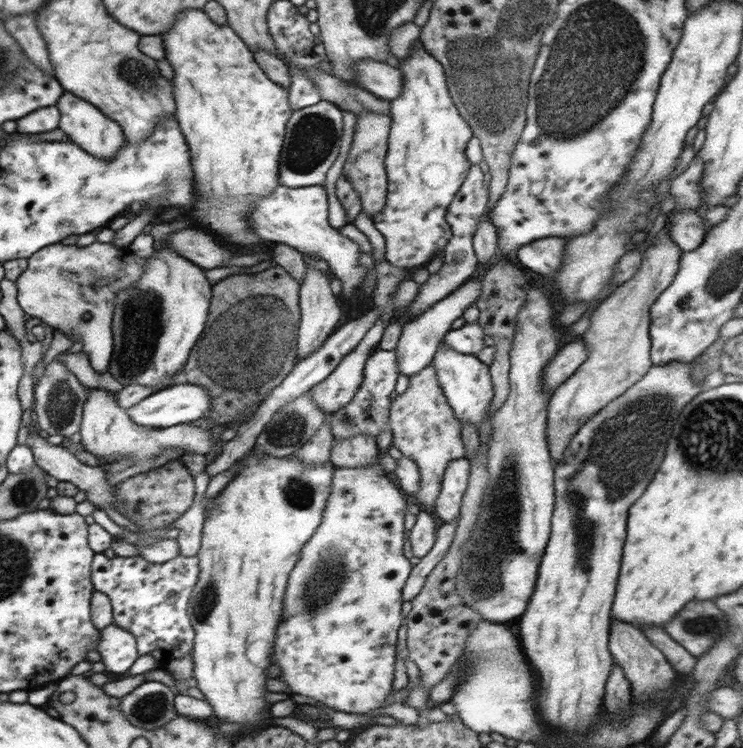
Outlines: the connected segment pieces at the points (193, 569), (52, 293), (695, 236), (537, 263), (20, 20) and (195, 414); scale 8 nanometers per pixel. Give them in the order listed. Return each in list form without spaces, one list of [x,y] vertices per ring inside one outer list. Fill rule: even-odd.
[[[96,553],[93,557],[91,566],[91,582],[93,590],[106,594],[111,600],[111,606],[113,608],[113,624],[120,626],[120,628],[126,628],[130,634],[134,634],[136,638],[137,652],[139,656],[149,655],[158,665],[158,670],[167,670],[167,665],[172,660],[182,659],[185,655],[193,653],[194,648],[194,636],[195,630],[193,624],[190,623],[187,610],[189,607],[189,600],[192,592],[194,591],[195,585],[198,583],[198,576],[200,575],[200,567],[198,567],[197,556],[181,556],[179,555],[176,559],[165,562],[164,564],[150,563],[144,558],[138,556],[130,556],[130,558],[121,558],[117,556],[115,558],[107,558],[103,553]]]
[[[94,243],[78,247],[77,245],[51,244],[41,248],[36,254],[27,258],[27,268],[15,280],[17,299],[24,313],[32,318],[50,325],[54,330],[62,332],[74,343],[82,342],[83,352],[88,354],[89,362],[97,373],[104,373],[110,364],[114,352],[114,335],[111,323],[117,292],[136,282],[146,268],[146,258],[131,253],[127,248],[118,248],[111,243]]]
[[[696,210],[676,211],[670,215],[670,238],[680,246],[682,251],[698,248],[705,238],[706,229],[702,218]]]
[[[560,237],[534,240],[518,248],[518,262],[538,274],[552,278],[556,275],[558,267],[562,265],[562,257],[566,250],[564,244],[566,244],[566,240],[562,240]]]
[[[18,16],[18,18],[2,18],[8,32],[25,50],[25,55],[38,69],[44,70],[47,76],[55,77],[55,71],[49,58],[46,40],[36,27],[36,16]]]
[[[182,380],[152,393],[126,410],[130,420],[133,420],[137,425],[159,429],[191,421],[195,422],[205,417],[206,411],[210,411],[212,407],[214,407],[212,395],[206,391],[206,388],[198,384],[188,384],[187,381]]]

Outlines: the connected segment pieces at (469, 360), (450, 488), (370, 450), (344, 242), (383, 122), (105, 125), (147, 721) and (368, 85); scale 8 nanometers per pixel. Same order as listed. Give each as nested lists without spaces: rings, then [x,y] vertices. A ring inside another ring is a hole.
[[[444,338],[440,341],[438,350],[430,363],[436,368],[438,382],[456,418],[462,424],[474,423],[474,426],[480,426],[480,423],[486,419],[486,413],[490,411],[490,401],[494,397],[489,366],[480,361],[478,357],[450,349],[444,343]]]
[[[464,458],[450,460],[441,482],[440,494],[436,498],[434,510],[438,518],[450,523],[460,515],[461,504],[468,488],[470,460]]]
[[[358,432],[350,438],[336,438],[330,452],[335,467],[364,468],[378,462],[378,447],[372,434]]]
[[[280,185],[276,187],[276,190],[258,200],[254,204],[254,210],[250,214],[250,227],[254,229],[254,233],[258,233],[260,237],[272,242],[282,242],[282,244],[288,244],[292,248],[296,248],[302,254],[308,254],[308,256],[313,257],[315,260],[320,262],[320,265],[325,265],[330,269],[338,280],[342,281],[342,294],[346,298],[352,298],[352,296],[359,295],[363,297],[360,292],[364,280],[368,278],[368,272],[366,267],[360,265],[360,246],[350,240],[350,238],[343,236],[339,229],[333,228],[328,221],[328,199],[326,196],[326,189],[322,185],[314,186],[303,186],[300,188],[290,188],[288,186]]]
[[[374,112],[361,113],[357,116],[355,132],[348,156],[344,164],[342,177],[346,178],[352,188],[360,195],[362,211],[374,218],[386,205],[388,194],[385,160],[391,129],[391,117]]]
[[[64,91],[56,104],[61,113],[59,128],[61,128],[82,150],[102,160],[112,160],[124,146],[125,136],[121,126],[110,117],[106,117],[98,108],[82,100],[78,96]]]
[[[145,680],[120,699],[120,710],[130,724],[145,731],[160,728],[179,714],[174,707],[176,695],[162,682]]]
[[[367,59],[355,65],[357,86],[366,89],[377,98],[394,101],[402,91],[403,75],[399,68]]]

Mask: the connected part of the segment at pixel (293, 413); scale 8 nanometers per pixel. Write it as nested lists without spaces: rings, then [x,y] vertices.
[[[312,388],[298,398],[292,398],[292,402],[286,402],[286,406],[280,406],[273,414],[272,420],[266,424],[262,434],[256,441],[256,452],[264,454],[264,457],[286,457],[299,451],[308,440],[314,436],[318,428],[326,420],[325,413],[318,408],[318,404],[312,400]]]

